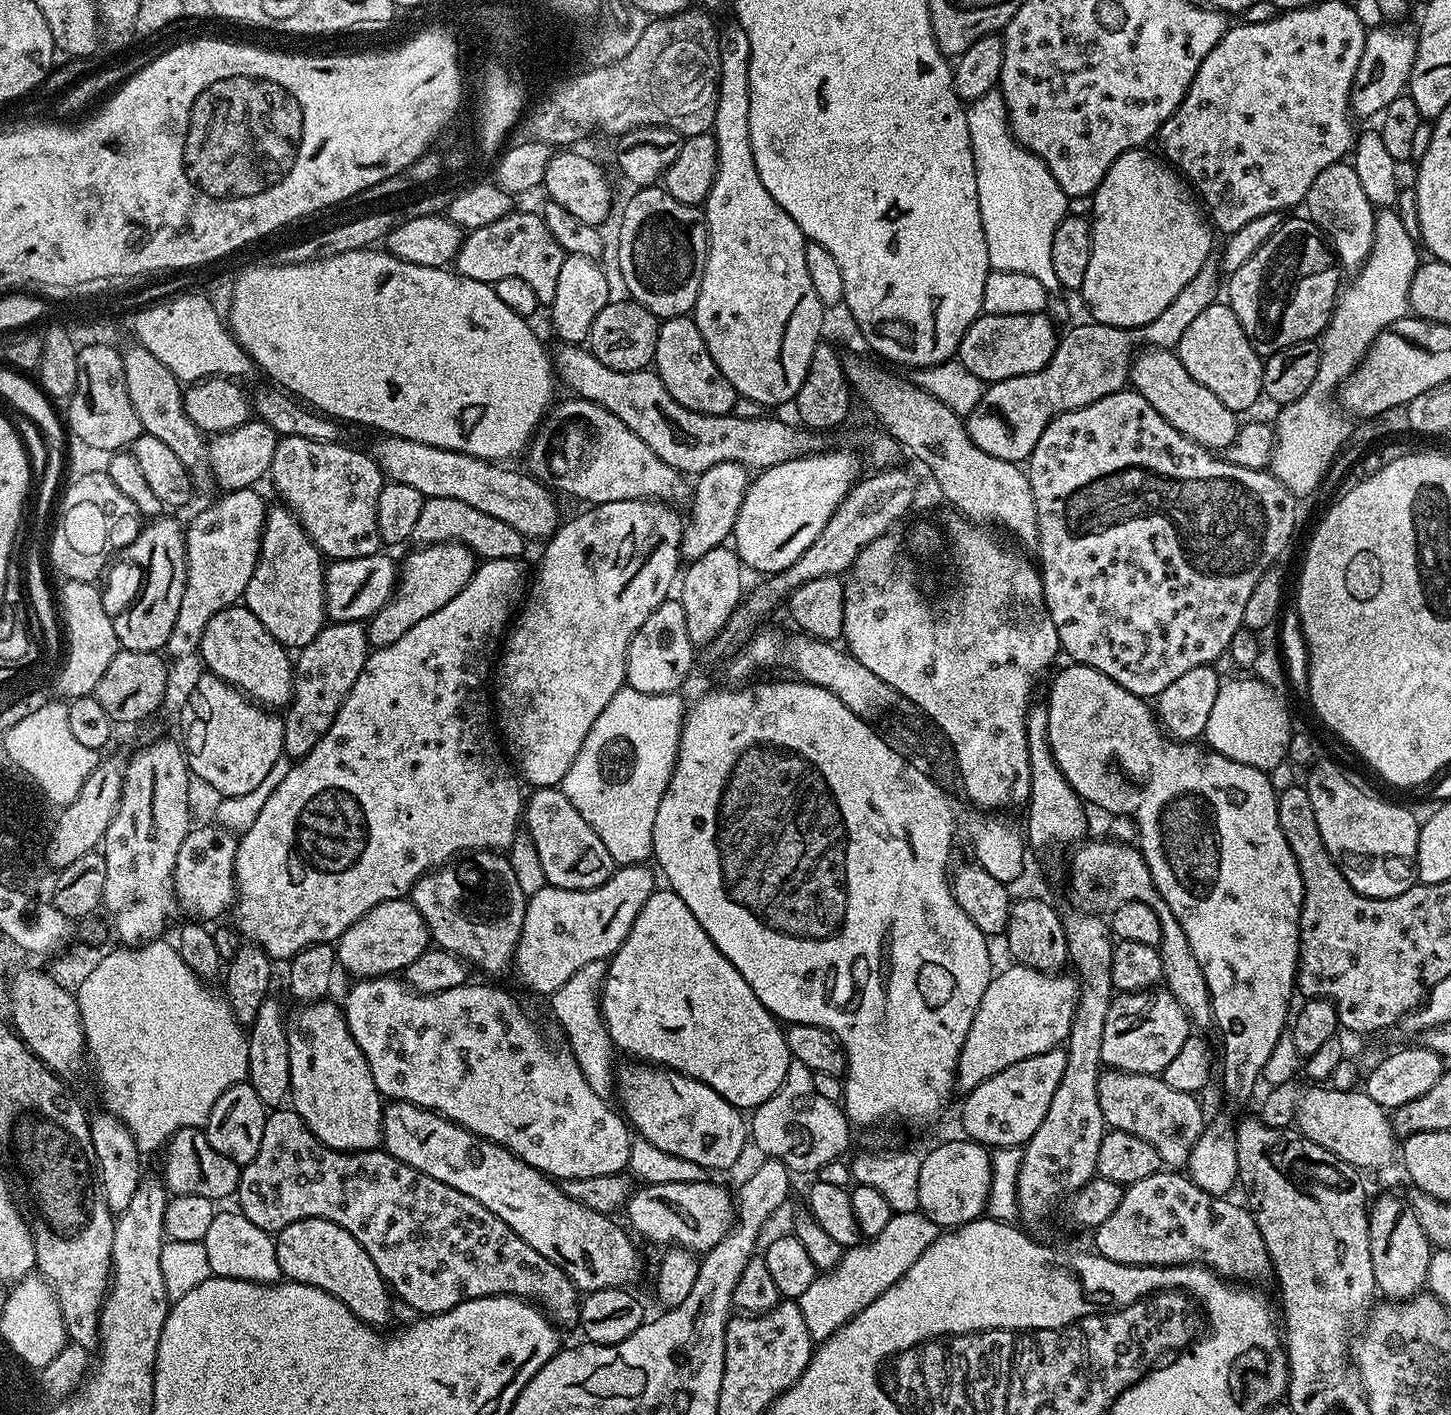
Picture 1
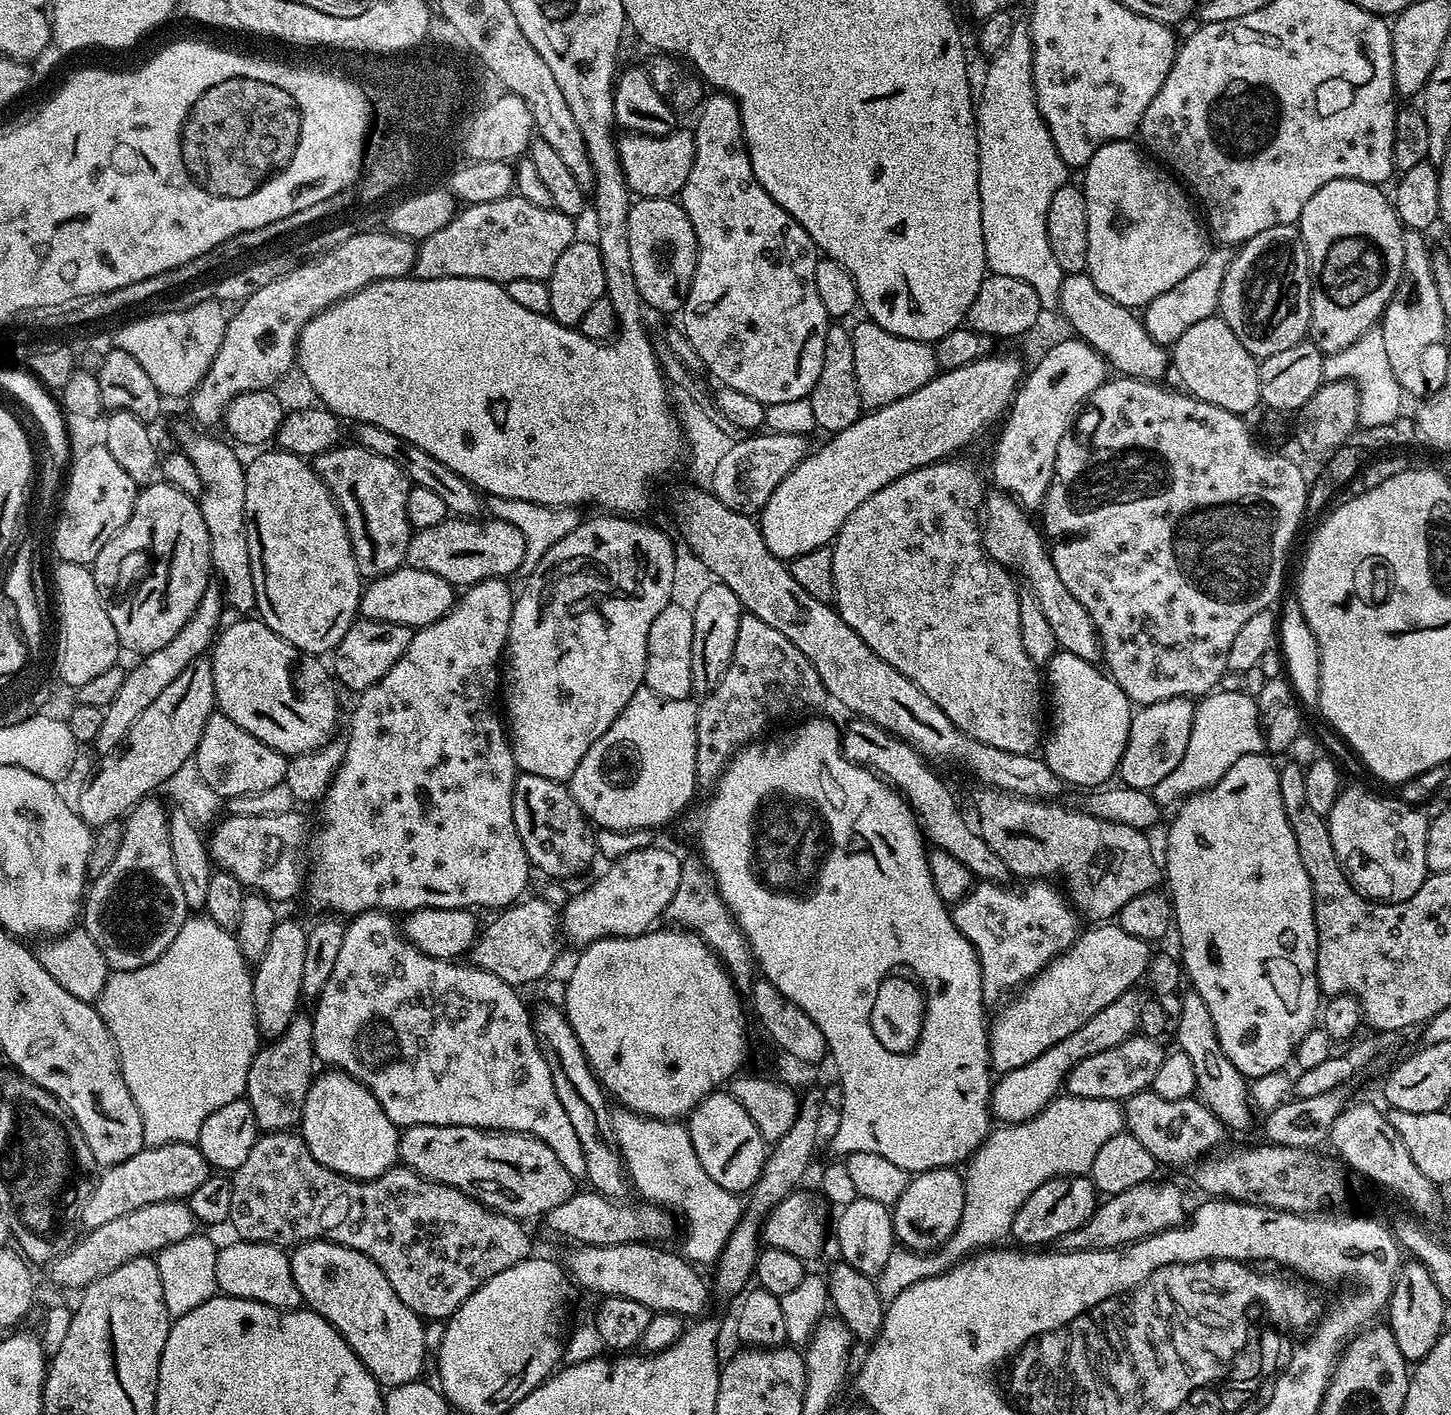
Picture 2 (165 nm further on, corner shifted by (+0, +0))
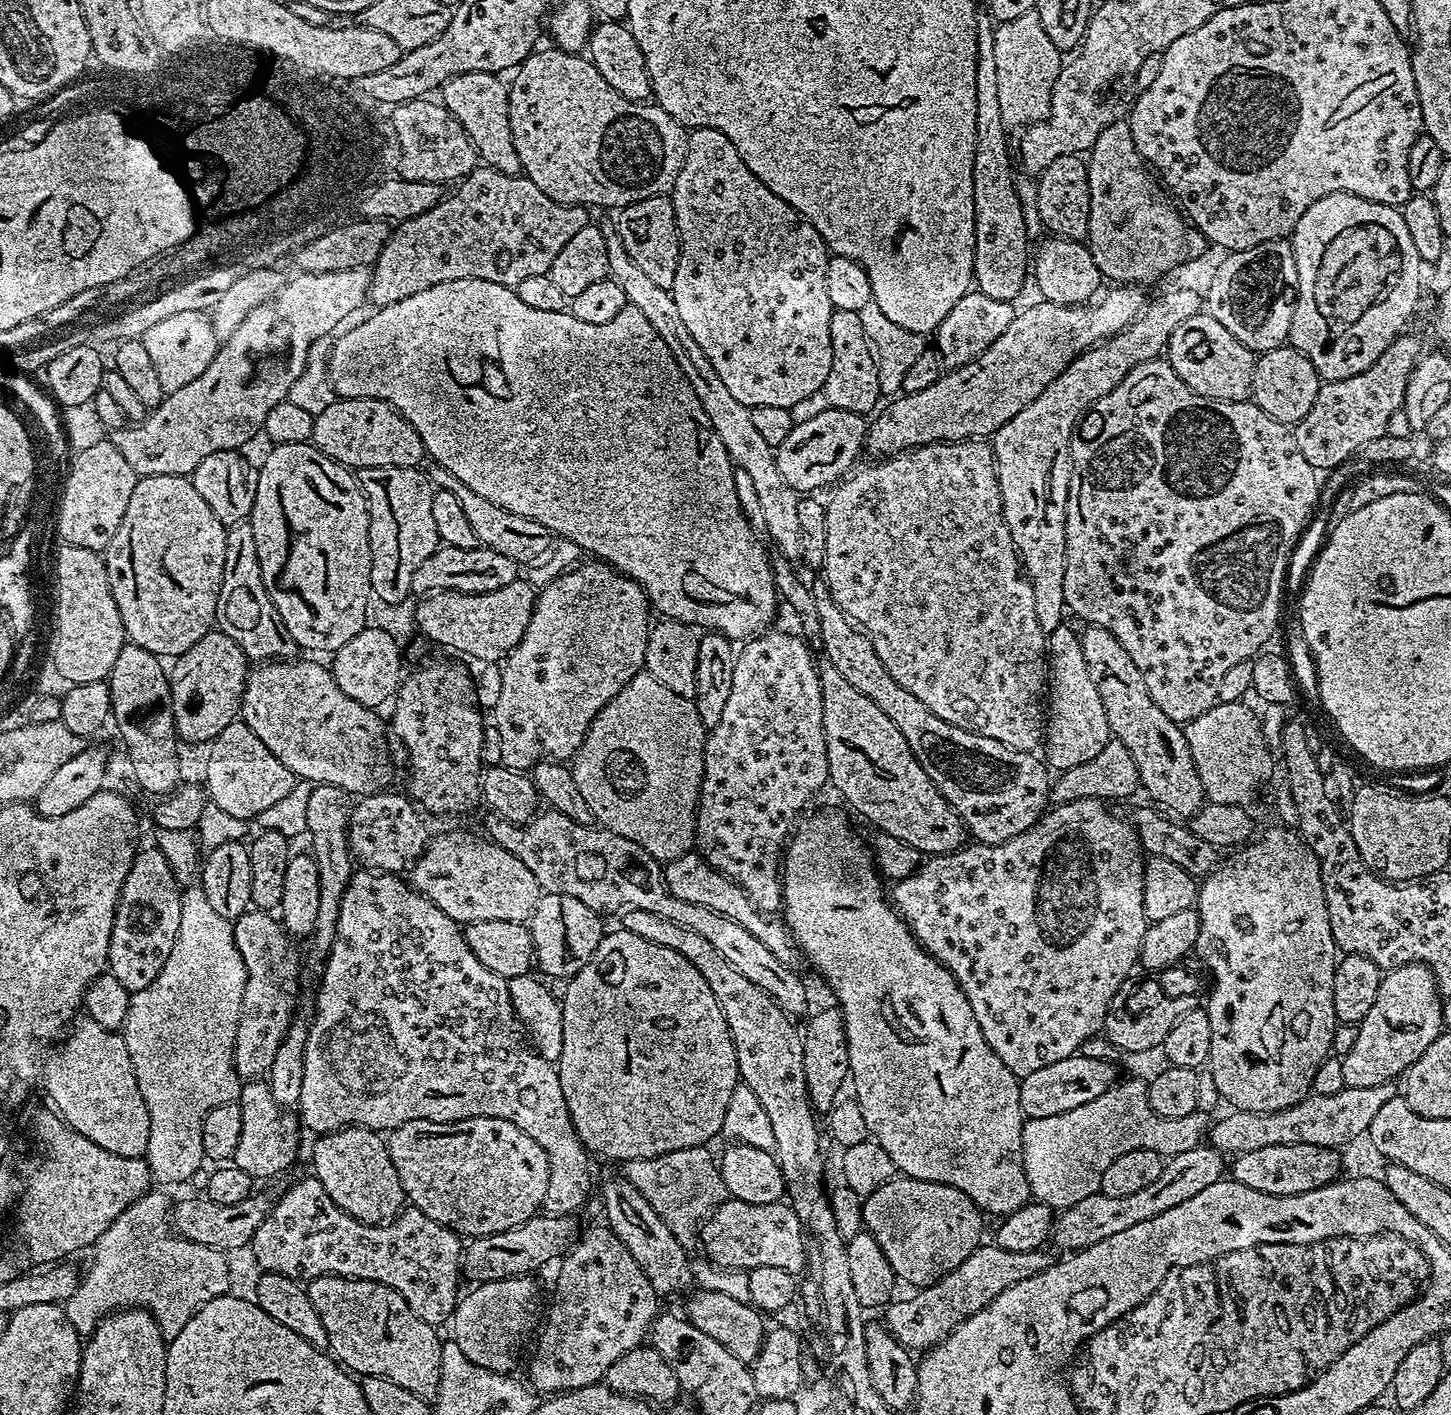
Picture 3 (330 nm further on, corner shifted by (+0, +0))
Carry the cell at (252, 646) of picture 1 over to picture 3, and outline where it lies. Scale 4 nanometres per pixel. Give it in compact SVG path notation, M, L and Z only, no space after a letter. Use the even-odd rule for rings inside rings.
M300 659L257 663L247 673L247 684L238 701L239 719L301 781L336 786L356 798L385 791L392 780L385 721L383 724L373 709L346 698L325 665L323 668L312 660Z

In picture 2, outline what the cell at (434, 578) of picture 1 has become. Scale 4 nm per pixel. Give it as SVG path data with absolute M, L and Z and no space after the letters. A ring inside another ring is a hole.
M357 619L346 630L340 643L334 649L334 655L330 660L330 668L335 679L341 685L344 684L353 694L365 692L370 686L374 686L402 658L402 654L410 646L413 629L404 624L387 624L381 620ZM336 656L336 657L335 657ZM336 671L336 672L335 672ZM344 683L344 684L343 684Z

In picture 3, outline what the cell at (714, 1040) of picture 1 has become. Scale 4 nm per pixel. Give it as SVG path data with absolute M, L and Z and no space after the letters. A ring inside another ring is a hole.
M625 930L609 931L598 942L598 950L594 950L590 962L586 962L586 966L582 966L582 970L578 970L578 974L568 980L566 998L560 1004L560 1009L562 1010L562 1054L558 1061L558 1071L562 1082L562 1094L566 1098L566 1106L574 1130L593 1157L601 1156L604 1160L625 1160L625 1162L649 1160L658 1158L662 1154L670 1154L674 1150L699 1148L707 1145L709 1143L707 1140L721 1135L723 1119L726 1118L731 1095L741 1083L738 1058L728 1023L718 1006L718 998L714 998L714 990L710 990L704 973L699 972L686 958L682 958L682 954L646 941Z

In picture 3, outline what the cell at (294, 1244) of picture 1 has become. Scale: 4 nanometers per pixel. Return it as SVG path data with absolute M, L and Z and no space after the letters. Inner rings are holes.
M319 1276L318 1278L307 1281L306 1287L308 1290L308 1298L314 1306L314 1310L318 1312L318 1318L322 1320L322 1326L328 1335L328 1343L326 1345L327 1351L331 1353L349 1373L355 1374L360 1378L366 1376L380 1376L382 1379L397 1383L398 1386L402 1386L405 1390L412 1391L414 1395L423 1398L435 1397L439 1378L439 1356L442 1340L441 1337L436 1337L437 1329L433 1327L433 1325L422 1322L422 1318L418 1318L418 1314L414 1314L414 1310L410 1310L410 1306L406 1306L402 1294L398 1294L394 1290L390 1290L390 1286L382 1286L378 1282L355 1280L354 1278L346 1278L345 1276Z

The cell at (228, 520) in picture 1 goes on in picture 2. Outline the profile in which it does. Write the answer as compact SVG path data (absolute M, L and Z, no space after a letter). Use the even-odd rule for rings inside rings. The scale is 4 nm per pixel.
M209 586L206 594L202 594L202 602L198 602L194 614L190 614L190 622L182 626L174 642L166 642L162 650L154 650L148 656L139 657L135 661L137 664L125 671L122 687L118 689L115 698L104 708L102 730L98 730L98 738L94 742L97 753L113 752L126 738L130 726L138 722L138 714L142 714L142 710L146 710L146 706L150 706L150 702L154 702L154 698L158 698L158 694L162 693L162 690L165 690L178 674L181 674L192 662L203 657L211 649L214 637L222 624L220 615L223 612L226 612L223 591L219 587Z

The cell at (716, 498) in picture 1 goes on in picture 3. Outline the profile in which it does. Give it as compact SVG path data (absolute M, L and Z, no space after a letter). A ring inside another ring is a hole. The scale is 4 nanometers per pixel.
M829 407L815 418L801 424L793 423L790 434L786 434L786 442L775 449L776 465L782 478L801 494L816 494L827 484L835 485L859 458L860 451L865 451L868 426L869 421L861 413Z

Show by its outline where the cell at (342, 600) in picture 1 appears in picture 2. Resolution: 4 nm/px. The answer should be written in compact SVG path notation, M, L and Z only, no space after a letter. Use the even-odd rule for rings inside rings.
M401 566L390 574L367 581L366 587L360 593L359 615L366 620L404 624L415 630L442 618L452 609L457 599L457 589L446 578L438 574L430 574L426 570Z

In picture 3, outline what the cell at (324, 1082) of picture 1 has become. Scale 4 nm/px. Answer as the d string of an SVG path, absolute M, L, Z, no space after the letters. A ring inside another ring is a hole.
M353 1126L321 1135L317 1140L320 1141L312 1148L311 1171L316 1180L322 1182L333 1203L343 1212L362 1221L363 1224L382 1224L391 1220L405 1207L406 1197L402 1190L402 1182L398 1182L398 1172L394 1170L394 1164L388 1157L387 1145L379 1131Z

